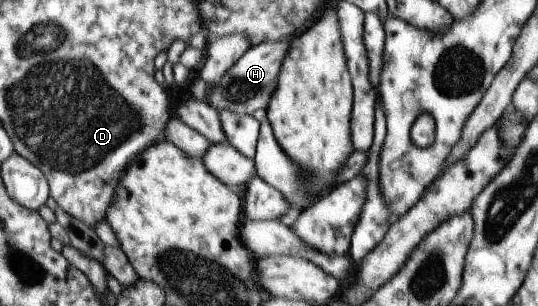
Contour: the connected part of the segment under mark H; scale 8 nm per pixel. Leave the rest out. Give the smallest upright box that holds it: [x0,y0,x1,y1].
[205,39,288,115]

